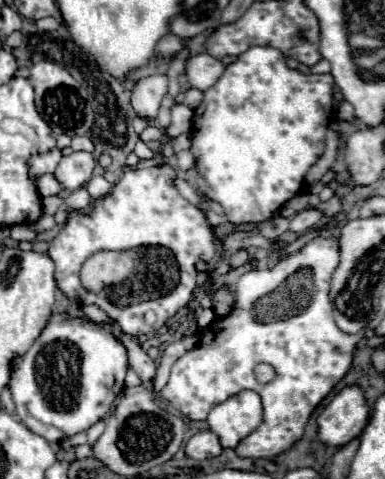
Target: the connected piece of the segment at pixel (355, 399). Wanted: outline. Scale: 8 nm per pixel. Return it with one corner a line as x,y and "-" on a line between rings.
359,386
343,388
317,418
317,438
325,446
345,446
369,420
369,406

